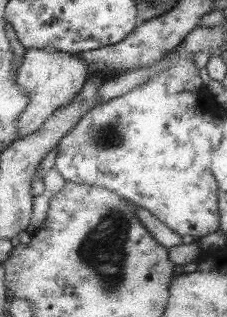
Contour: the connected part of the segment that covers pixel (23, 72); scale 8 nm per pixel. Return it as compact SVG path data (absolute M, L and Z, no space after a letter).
M50 47L26 48L21 64L17 68L17 83L18 87L30 97L30 103L22 110L22 114L18 114L18 139L34 133L54 111L70 103L84 85L88 75L84 59L80 59L77 54L56 51Z

